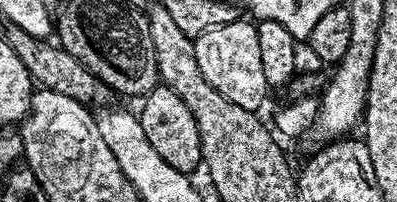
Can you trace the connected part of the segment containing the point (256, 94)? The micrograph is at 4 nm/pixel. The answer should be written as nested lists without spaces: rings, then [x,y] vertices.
[[[243,18],[234,19],[228,24],[213,24],[202,35],[195,37],[194,43],[202,78],[206,78],[206,82],[210,82],[210,86],[214,86],[218,94],[230,98],[230,102],[259,113],[264,99],[270,95],[270,89],[262,70],[256,24],[247,24]]]

